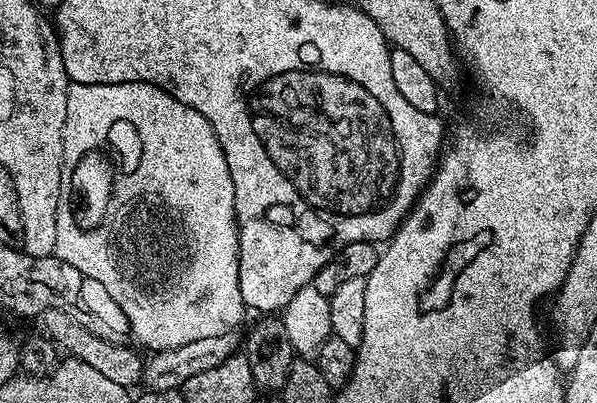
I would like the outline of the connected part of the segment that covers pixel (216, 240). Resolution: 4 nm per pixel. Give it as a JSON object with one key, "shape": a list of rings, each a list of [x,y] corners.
{"shape":[[[75,84],[66,89],[68,94],[68,110],[66,125],[62,131],[62,164],[74,162],[74,154],[94,154],[98,158],[106,158],[106,168],[124,168],[134,176],[138,188],[108,188],[108,192],[124,192],[120,200],[108,204],[108,218],[104,218],[102,226],[56,226],[56,255],[68,266],[76,266],[87,281],[95,280],[102,287],[101,291],[111,295],[123,312],[123,321],[128,325],[129,335],[135,336],[150,350],[175,348],[188,342],[196,342],[200,338],[216,338],[228,331],[237,329],[242,320],[244,305],[238,289],[238,223],[234,213],[234,191],[232,190],[232,174],[228,174],[228,162],[224,158],[224,150],[212,130],[212,126],[196,110],[184,106],[172,94],[160,90],[151,84]]]}

